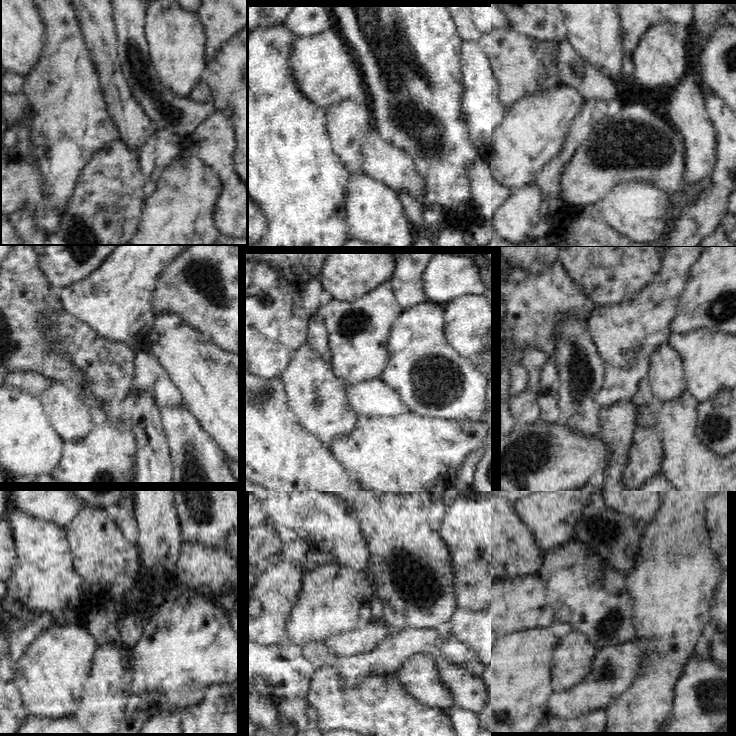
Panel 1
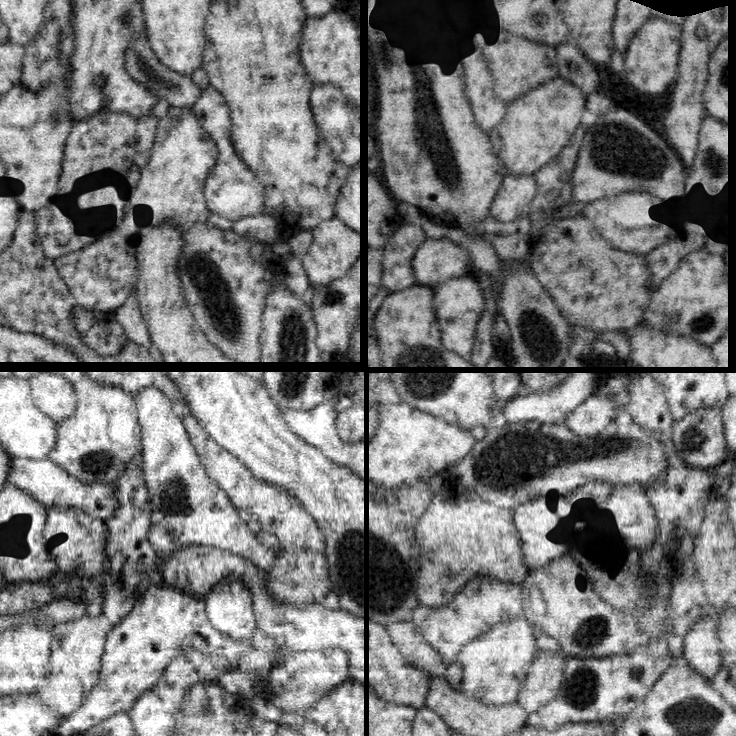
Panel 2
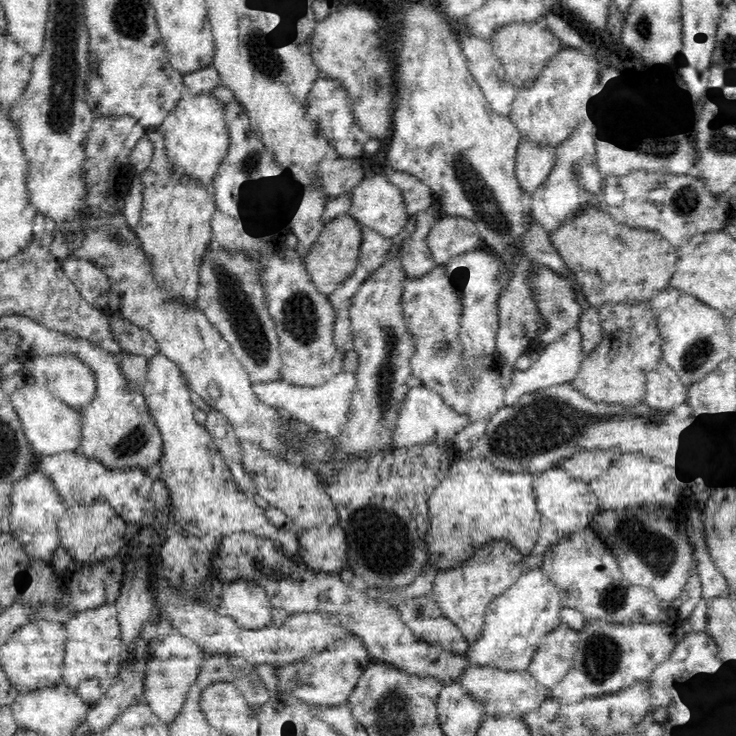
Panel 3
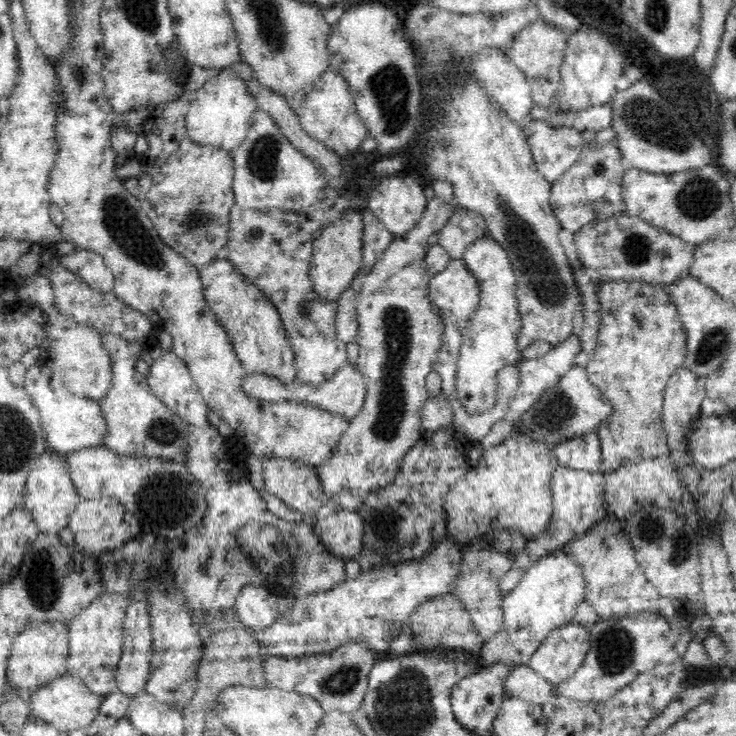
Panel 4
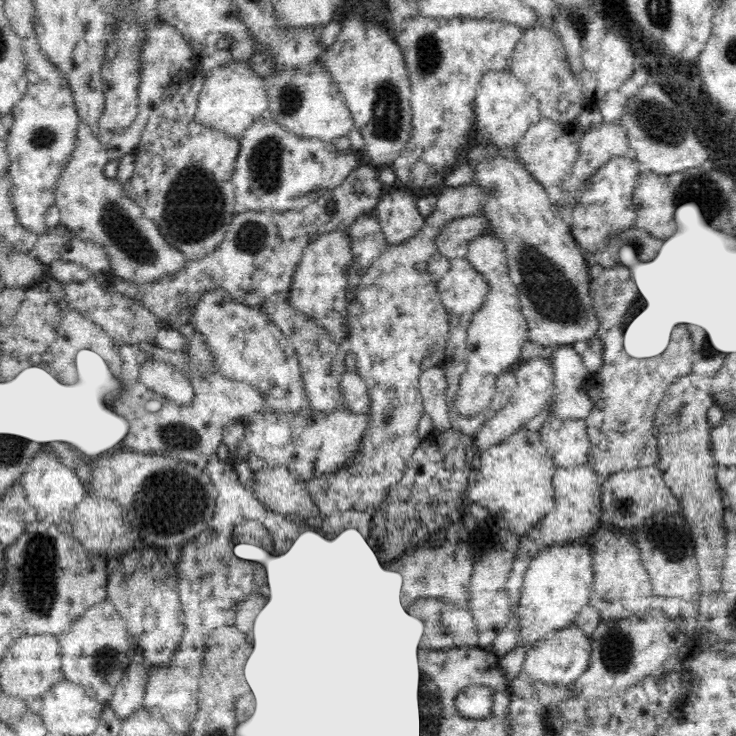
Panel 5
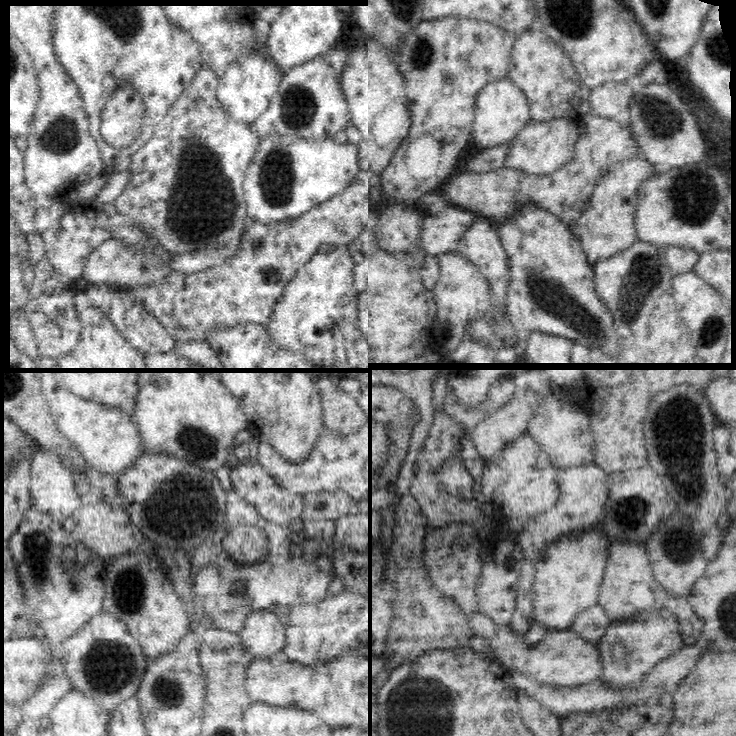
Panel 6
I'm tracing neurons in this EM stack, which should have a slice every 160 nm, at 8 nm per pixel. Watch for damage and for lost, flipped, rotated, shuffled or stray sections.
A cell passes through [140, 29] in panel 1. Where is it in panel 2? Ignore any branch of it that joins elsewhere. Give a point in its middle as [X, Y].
[174, 90]

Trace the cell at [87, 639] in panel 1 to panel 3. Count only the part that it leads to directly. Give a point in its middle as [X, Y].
[34, 658]

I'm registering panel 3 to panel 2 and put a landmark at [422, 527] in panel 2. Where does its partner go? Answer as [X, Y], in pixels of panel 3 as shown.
[434, 502]

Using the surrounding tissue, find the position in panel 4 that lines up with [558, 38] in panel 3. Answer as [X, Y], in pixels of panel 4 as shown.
[572, 31]

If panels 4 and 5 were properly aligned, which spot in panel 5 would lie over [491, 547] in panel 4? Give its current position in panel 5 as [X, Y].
[491, 547]

